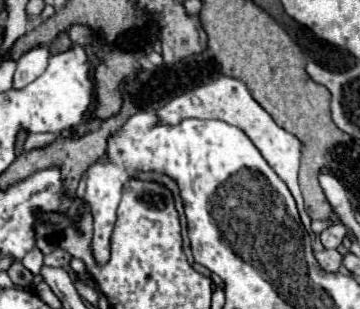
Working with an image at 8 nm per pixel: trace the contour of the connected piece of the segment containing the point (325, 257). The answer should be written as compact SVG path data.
M321 250L315 254L315 258L321 264L321 268L327 272L337 272L343 262L343 256L337 250Z

